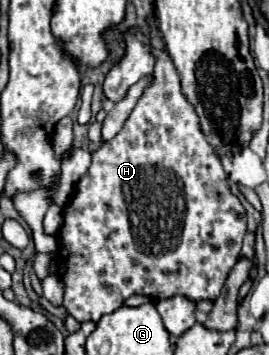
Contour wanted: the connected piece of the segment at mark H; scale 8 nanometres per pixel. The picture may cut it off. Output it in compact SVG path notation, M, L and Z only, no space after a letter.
M152 49L154 57L156 57L156 69L152 73L152 85L144 91L144 95L140 97L140 101L136 103L134 111L130 113L130 117L126 119L122 131L110 139L110 141L102 141L102 145L98 149L92 151L92 165L86 171L86 175L76 183L72 197L68 199L68 203L62 209L62 227L56 235L58 239L58 253L56 253L56 269L60 273L60 279L64 283L64 307L66 311L80 323L84 321L98 321L104 313L112 313L112 309L118 309L130 295L140 293L140 295L148 295L154 301L160 301L160 297L172 297L172 293L184 293L186 297L192 297L194 301L200 299L216 299L220 295L220 289L232 269L232 265L236 265L238 257L240 257L240 247L242 247L242 239L246 235L246 215L244 215L244 207L238 201L238 197L232 195L228 181L226 181L226 173L224 167L220 163L220 157L216 155L214 147L206 141L206 135L200 129L200 119L196 115L196 111L192 109L192 105L188 103L182 85L180 85L180 77L170 61L170 57L164 51Z

